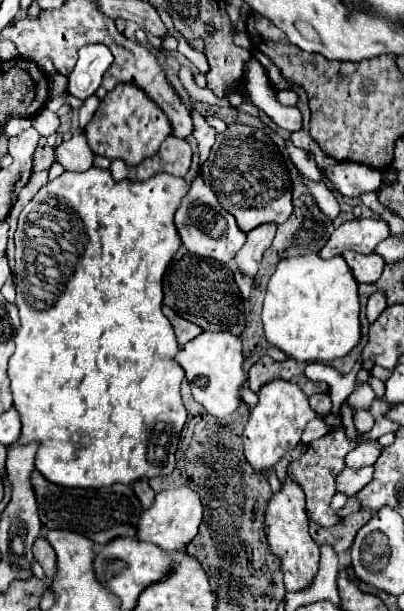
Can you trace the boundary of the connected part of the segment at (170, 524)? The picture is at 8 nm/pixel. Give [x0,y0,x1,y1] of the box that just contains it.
[138,487,202,551]

